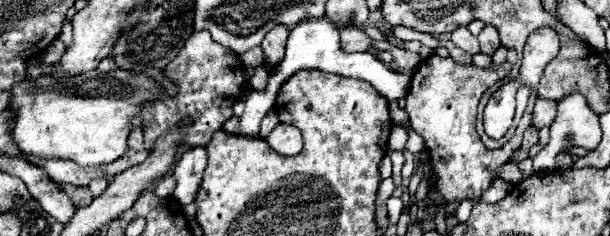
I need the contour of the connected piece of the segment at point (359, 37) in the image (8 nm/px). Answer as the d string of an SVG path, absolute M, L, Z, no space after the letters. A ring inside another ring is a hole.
M342 28L340 40L342 40L340 44L346 52L366 52L374 44L374 40L360 28Z

